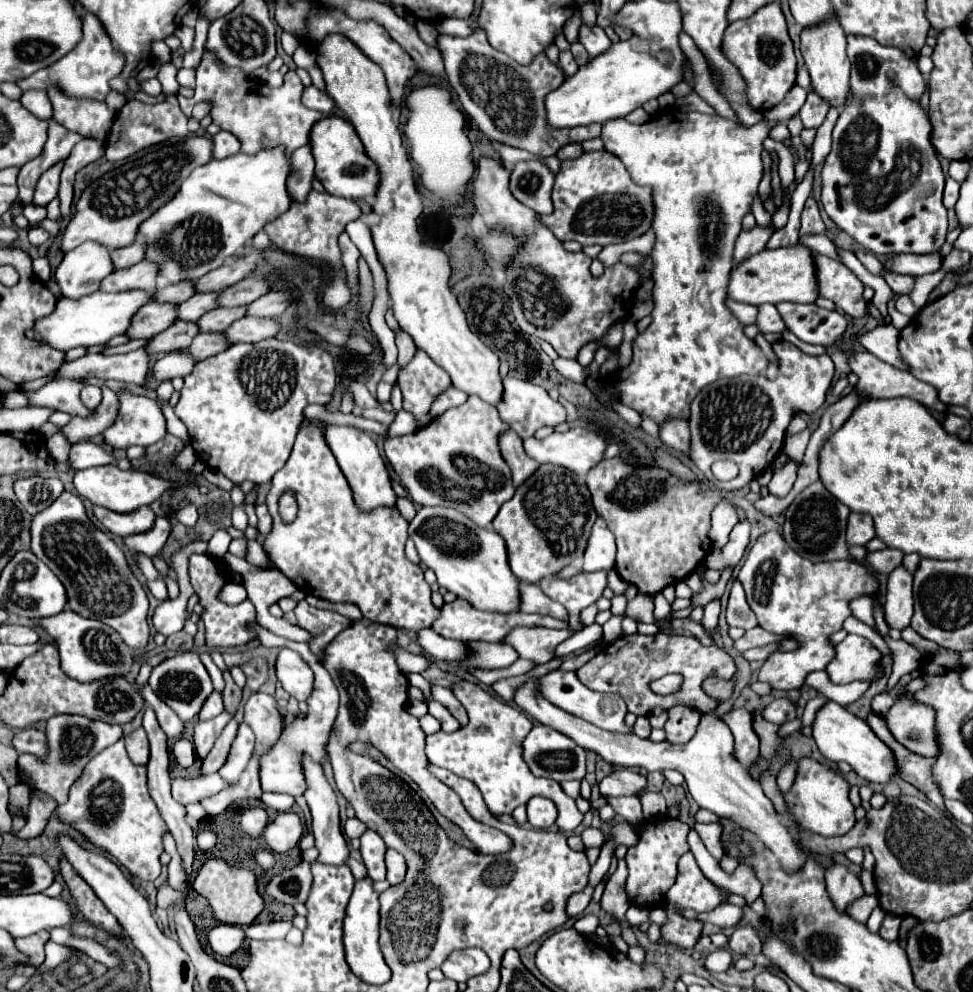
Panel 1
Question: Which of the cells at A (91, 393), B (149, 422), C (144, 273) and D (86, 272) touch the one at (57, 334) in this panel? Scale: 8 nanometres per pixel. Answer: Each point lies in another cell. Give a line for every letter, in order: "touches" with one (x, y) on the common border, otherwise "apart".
A: apart
B: apart
C: touches (126, 290)
D: touches (80, 296)

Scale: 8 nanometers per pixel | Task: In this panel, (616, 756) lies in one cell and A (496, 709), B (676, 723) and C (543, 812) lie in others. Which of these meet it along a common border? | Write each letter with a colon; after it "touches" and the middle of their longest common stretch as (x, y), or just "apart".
A: touches (526, 713)
B: touches (691, 737)
C: apart

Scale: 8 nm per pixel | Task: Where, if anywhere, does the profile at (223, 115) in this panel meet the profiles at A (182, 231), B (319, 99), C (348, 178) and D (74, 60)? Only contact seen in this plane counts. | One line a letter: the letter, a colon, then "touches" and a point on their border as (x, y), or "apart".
A: touches (267, 149)
B: touches (308, 106)
C: touches (311, 129)
D: apart

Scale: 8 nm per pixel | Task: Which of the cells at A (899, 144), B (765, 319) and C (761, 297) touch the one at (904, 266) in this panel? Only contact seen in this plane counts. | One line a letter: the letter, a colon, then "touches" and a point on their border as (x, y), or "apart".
A: touches (916, 253)
B: apart
C: apart

